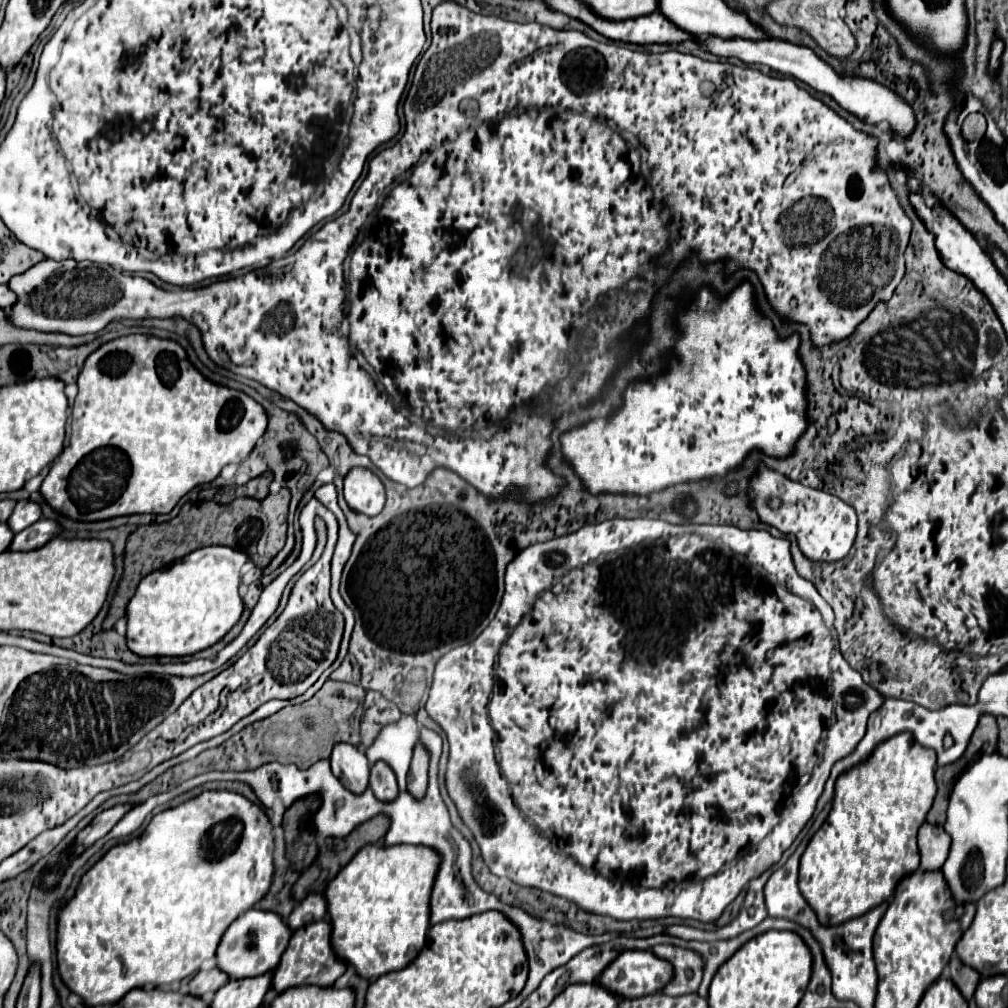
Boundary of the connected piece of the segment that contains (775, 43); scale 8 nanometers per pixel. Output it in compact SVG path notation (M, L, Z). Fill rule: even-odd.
M715 36L697 38L697 44L707 46L707 50L711 54L735 56L735 58L743 60L745 64L763 64L763 66L769 66L771 70L775 70L783 76L793 76L793 78L809 84L813 90L829 94L843 110L851 112L853 116L857 116L865 124L877 126L881 122L887 122L887 126L889 126L887 132L889 132L891 138L907 140L917 128L915 112L913 112L911 104L907 100L903 100L903 96L899 96L891 88L879 84L877 80L867 80L863 76L843 76L843 74L839 74L833 66L829 66L825 60L821 60L807 46L797 46L797 44L791 44L791 42L785 42L785 40L765 40L763 44L747 44L745 40L735 40L735 44L731 44L731 40L715 40Z

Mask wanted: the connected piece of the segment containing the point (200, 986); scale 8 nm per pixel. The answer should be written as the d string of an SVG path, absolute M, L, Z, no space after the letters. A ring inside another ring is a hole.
M213 966L211 970L201 970L199 974L195 974L195 978L189 982L189 992L193 996L201 996L205 1002L211 1002L215 992L229 982L229 976L219 970L217 966Z

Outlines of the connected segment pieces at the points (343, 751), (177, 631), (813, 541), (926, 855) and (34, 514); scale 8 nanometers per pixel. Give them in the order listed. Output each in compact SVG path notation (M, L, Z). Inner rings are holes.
M347 742L335 744L331 752L331 770L345 788L361 794L369 786L369 762L363 750Z
M205 546L145 576L127 606L127 646L139 656L191 656L217 644L243 614L245 604L239 596L239 584L245 562L249 562L247 552L229 546Z
M765 466L759 468L755 480L751 482L751 490L755 492L753 508L757 510L761 522L775 526L785 534L793 534L799 542L801 552L813 562L839 562L845 558L857 538L857 514L855 510L843 502L841 498L827 494L823 490L815 490L803 486L799 482L791 482L775 470ZM771 498L781 498L781 508L773 510L769 506Z
M923 822L919 828L919 852L921 852L921 868L941 868L947 852L949 852L949 834L943 830L943 826L933 826L929 822Z
M19 500L15 506L15 512L11 514L9 522L13 532L21 532L23 528L31 526L33 522L37 522L41 518L41 506L37 502L31 500Z

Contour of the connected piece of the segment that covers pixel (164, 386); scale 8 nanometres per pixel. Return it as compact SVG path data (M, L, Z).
M131 334L131 336L123 336L123 338L101 344L93 354L87 356L85 366L79 374L77 386L79 386L79 394L77 394L77 398L73 402L73 410L71 410L71 428L73 428L71 438L67 442L67 448L59 456L59 462L55 462L51 466L47 478L41 484L41 492L43 492L45 500L55 510L59 510L75 520L89 520L91 522L91 520L105 520L105 518L113 518L113 516L143 514L143 512L167 514L181 500L181 496L185 496L191 488L217 478L223 466L237 464L237 462L245 460L249 456L249 452L253 450L253 446L257 444L257 440L267 430L267 412L261 404L257 404L245 392L211 382L189 362L187 352L179 342L169 340L169 338L157 338L153 334Z

